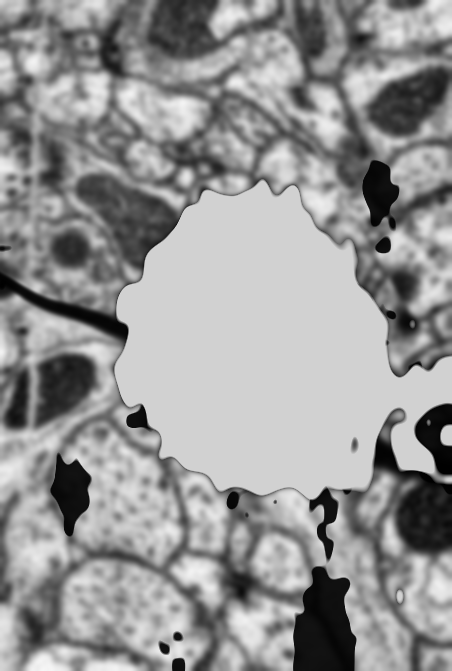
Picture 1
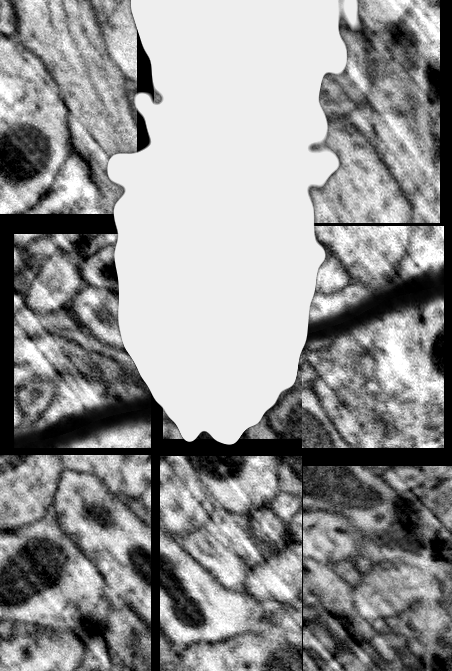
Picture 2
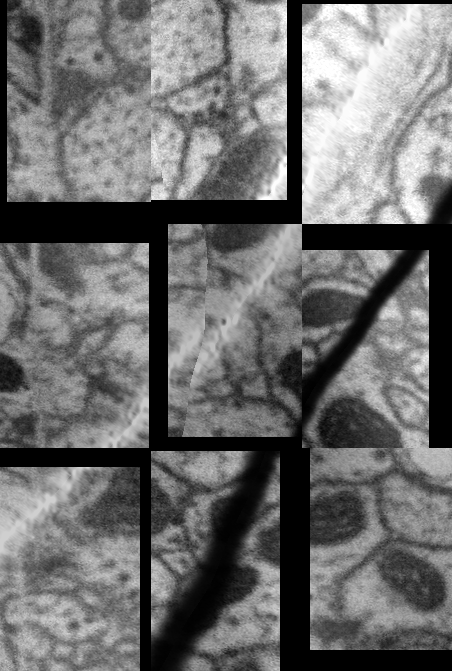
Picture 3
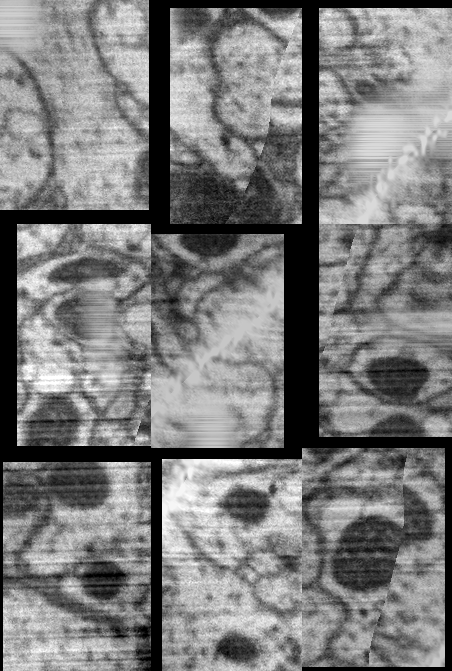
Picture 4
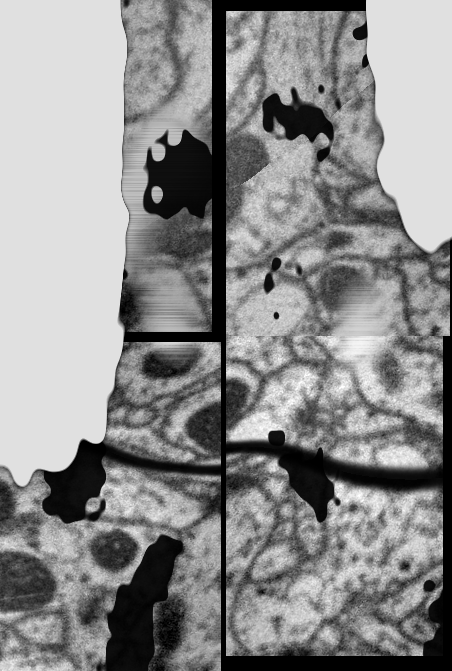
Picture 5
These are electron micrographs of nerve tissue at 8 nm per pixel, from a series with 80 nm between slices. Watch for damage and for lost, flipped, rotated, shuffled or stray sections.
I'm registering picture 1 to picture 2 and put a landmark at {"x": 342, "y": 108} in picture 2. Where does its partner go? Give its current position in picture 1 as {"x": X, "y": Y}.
{"x": 97, "y": 565}

